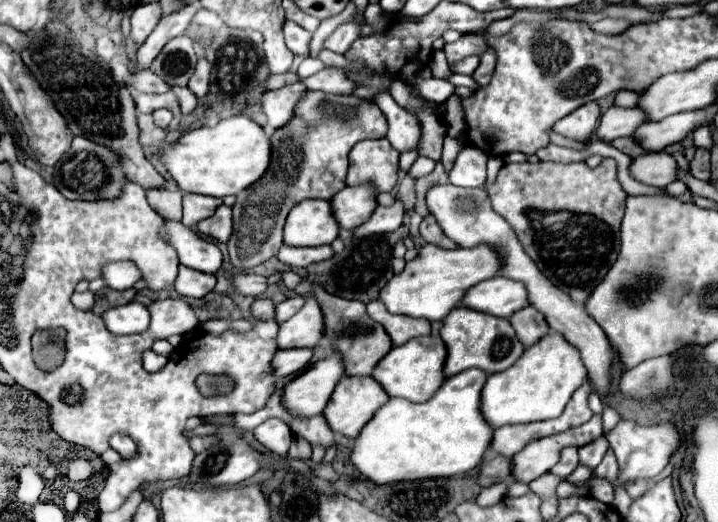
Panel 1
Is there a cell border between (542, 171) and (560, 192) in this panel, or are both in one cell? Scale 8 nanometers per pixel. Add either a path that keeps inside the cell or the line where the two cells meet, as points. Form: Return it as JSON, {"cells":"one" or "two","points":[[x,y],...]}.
{"cells":"one","points":[[550,182]]}

